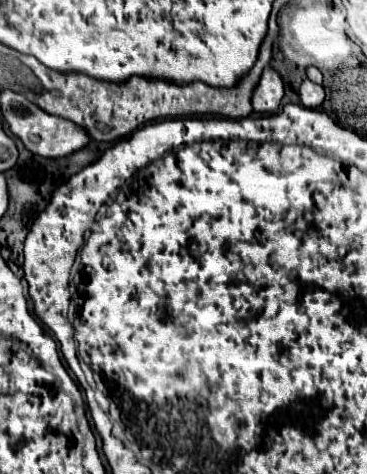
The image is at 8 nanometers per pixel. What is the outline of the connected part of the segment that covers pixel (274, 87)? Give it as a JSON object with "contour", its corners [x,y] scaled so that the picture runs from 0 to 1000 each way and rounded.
{"contour":[[[725,143],[687,203],[692,236],[752,236],[768,203],[774,203],[774,177],[763,156],[741,143]]]}

